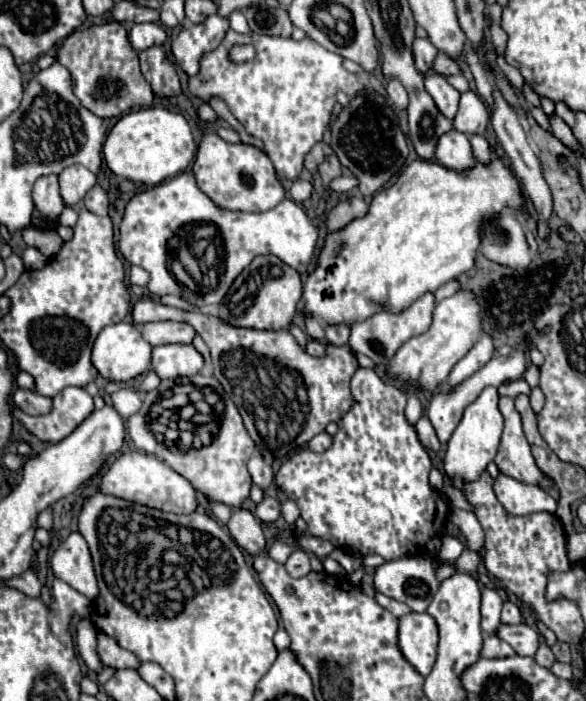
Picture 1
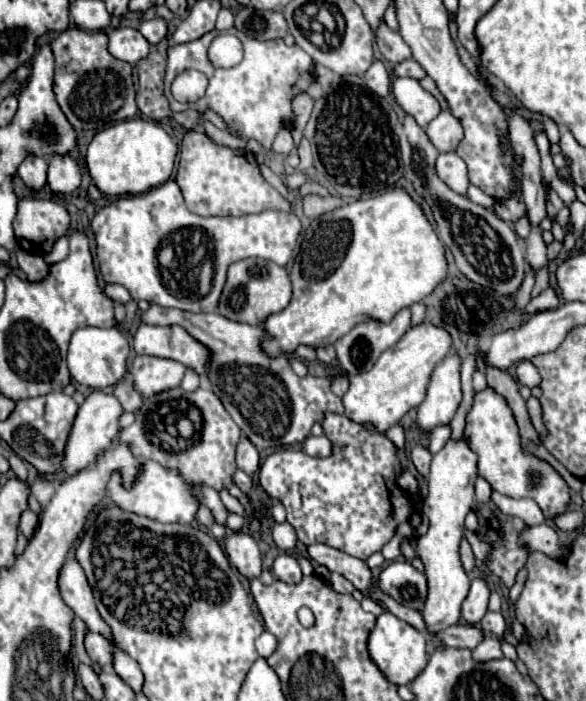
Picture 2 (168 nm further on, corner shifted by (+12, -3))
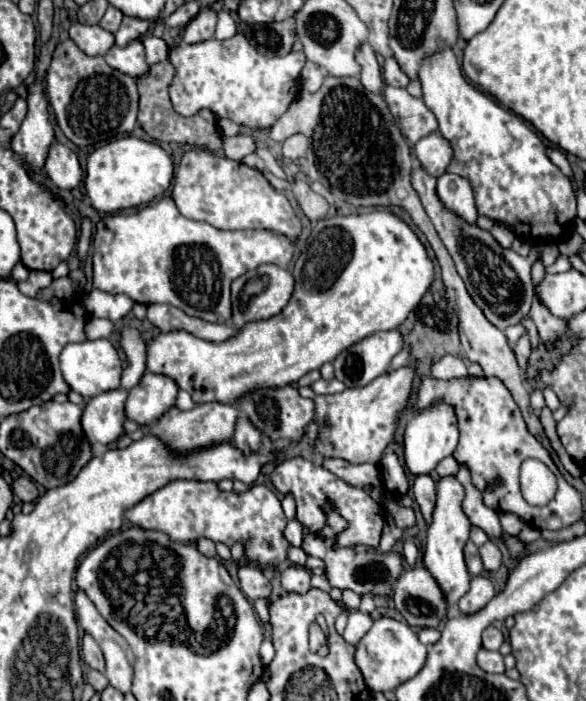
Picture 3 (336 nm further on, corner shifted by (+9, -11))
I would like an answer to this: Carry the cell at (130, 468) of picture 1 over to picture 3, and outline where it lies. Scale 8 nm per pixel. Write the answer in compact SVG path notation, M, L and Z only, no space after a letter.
M173 480L129 508L125 518L143 530L163 532L175 542L189 544L197 542L199 538L209 538L215 544L221 542L229 548L235 542L243 542L247 562L261 568L279 566L287 560L289 542L283 536L287 518L275 490L265 484L253 484L249 490L235 494L219 490L215 482L199 484L195 480Z

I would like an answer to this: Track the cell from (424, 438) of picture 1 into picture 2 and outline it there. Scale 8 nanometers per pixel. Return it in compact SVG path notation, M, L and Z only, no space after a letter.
M416 444L414 446L414 450L412 450L412 454L410 454L410 458L412 458L412 462L414 462L414 466L416 466L416 470L420 472L420 474L428 474L428 468L430 468L430 460L432 460L432 454L422 446L422 444Z

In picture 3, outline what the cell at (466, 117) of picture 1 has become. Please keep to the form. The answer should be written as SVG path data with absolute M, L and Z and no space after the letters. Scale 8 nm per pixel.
M437 132L419 140L413 148L413 154L425 174L435 178L445 174L445 168L451 160L451 148L447 148L447 140L443 140Z

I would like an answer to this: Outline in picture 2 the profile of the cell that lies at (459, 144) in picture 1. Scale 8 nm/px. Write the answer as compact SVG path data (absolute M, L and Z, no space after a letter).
M440 152L436 160L438 176L458 194L466 194L468 188L468 168L456 152Z

